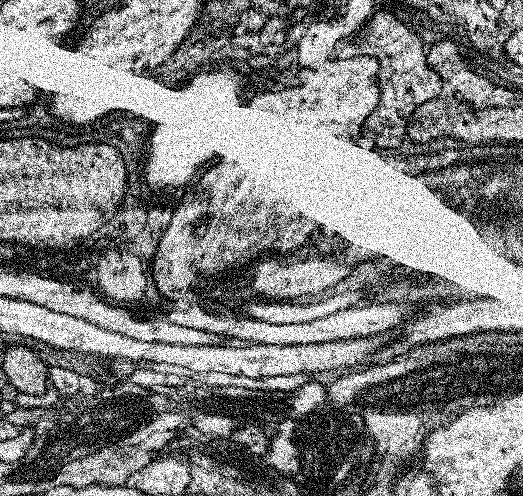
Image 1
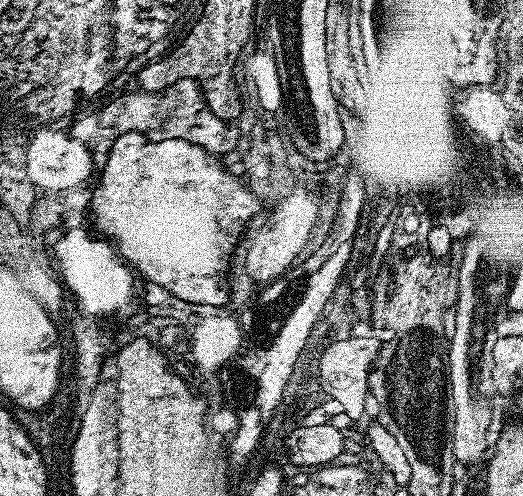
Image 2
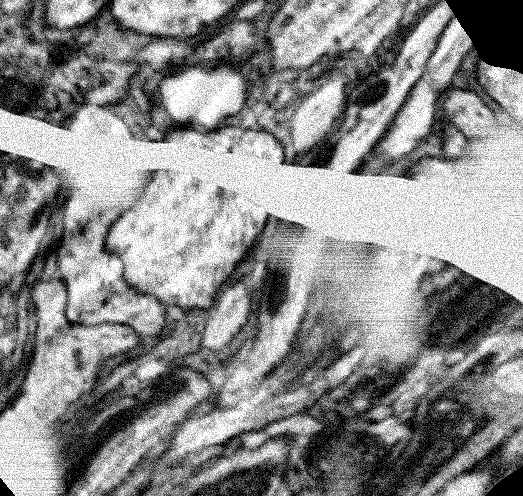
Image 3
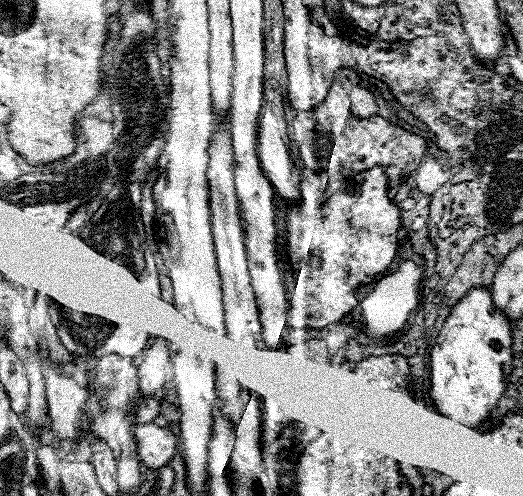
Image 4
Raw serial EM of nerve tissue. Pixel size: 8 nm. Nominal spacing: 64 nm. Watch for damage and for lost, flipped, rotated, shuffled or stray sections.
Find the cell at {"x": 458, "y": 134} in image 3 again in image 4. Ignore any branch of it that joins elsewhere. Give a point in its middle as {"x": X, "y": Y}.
{"x": 148, "y": 410}

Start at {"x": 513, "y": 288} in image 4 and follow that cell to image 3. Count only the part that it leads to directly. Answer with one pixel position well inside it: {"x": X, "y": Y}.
{"x": 68, "y": 7}

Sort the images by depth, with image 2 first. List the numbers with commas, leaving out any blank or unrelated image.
2, 3, 1, 4

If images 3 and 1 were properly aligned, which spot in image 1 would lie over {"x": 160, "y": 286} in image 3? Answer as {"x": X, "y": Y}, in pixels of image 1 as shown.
{"x": 365, "y": 115}

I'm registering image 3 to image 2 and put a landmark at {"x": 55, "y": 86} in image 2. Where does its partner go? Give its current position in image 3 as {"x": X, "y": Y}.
{"x": 8, "y": 212}

